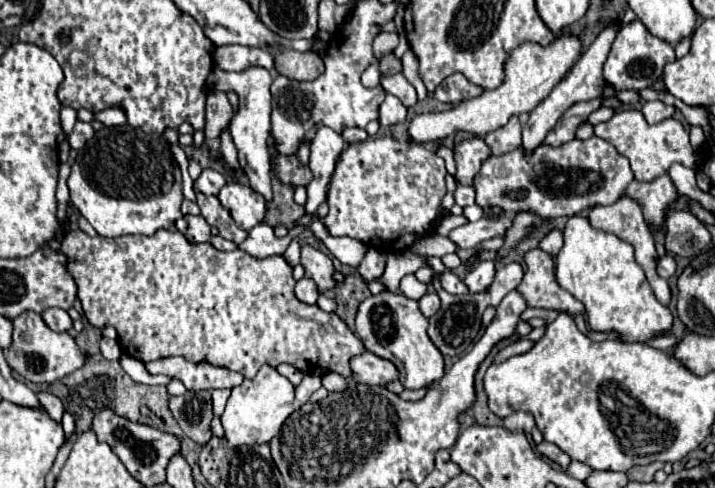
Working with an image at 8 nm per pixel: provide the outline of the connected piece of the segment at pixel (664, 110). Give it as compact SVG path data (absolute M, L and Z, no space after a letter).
M655 100L655 102L645 102L641 112L649 124L659 124L661 120L671 118L675 114L675 106L667 106L661 100Z

